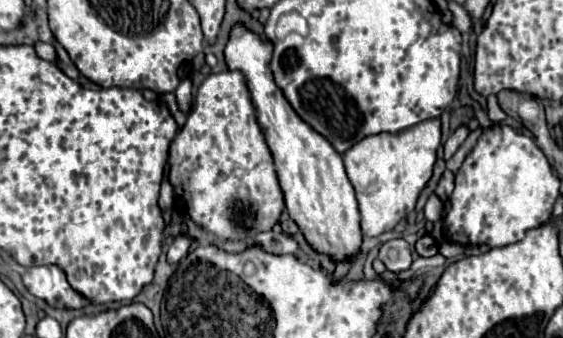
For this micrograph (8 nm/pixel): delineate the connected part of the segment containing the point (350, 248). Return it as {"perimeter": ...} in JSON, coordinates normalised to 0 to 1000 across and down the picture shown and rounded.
{"perimeter":[[[432,74],[414,80],[410,115],[400,139],[400,180],[407,204],[432,210],[439,234],[439,257],[446,263],[446,287],[456,322],[460,370],[467,376],[471,411],[488,470],[488,500],[496,524],[496,547],[506,577],[506,607],[513,642],[528,660],[542,713],[574,754],[584,754],[591,772],[620,772],[631,766],[645,713],[638,672],[638,618],[627,547],[616,530],[606,459],[584,429],[577,405],[560,393],[542,358],[528,346],[499,263],[488,251],[478,175],[485,133],[439,92]]]}

